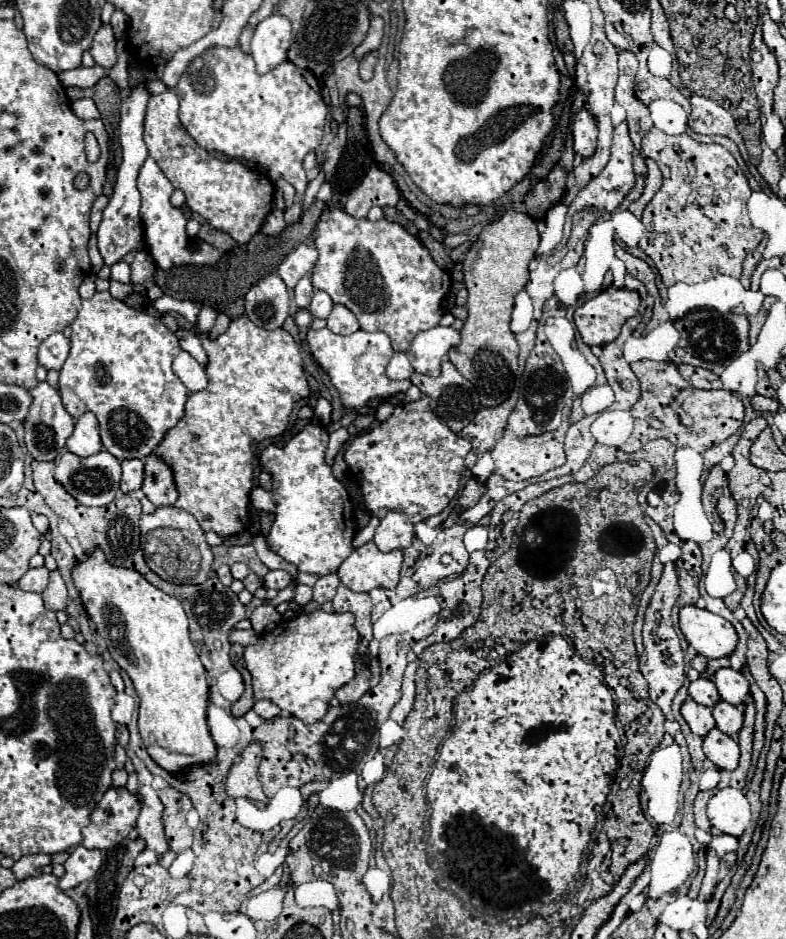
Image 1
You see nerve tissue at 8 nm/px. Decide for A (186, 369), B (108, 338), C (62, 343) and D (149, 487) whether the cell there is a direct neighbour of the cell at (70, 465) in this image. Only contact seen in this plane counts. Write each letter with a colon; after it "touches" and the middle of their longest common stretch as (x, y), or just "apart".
A: apart
B: touches (112, 454)
C: apart
D: apart

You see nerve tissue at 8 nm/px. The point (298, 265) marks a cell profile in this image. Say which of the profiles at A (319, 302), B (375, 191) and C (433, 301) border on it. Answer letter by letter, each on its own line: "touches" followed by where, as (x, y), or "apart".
A: apart
B: apart
C: touches (317, 255)

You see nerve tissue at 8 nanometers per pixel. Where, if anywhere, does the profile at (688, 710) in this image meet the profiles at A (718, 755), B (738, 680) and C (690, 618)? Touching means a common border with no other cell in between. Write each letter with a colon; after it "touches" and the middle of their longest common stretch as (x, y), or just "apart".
A: touches (708, 732)
B: apart
C: apart

